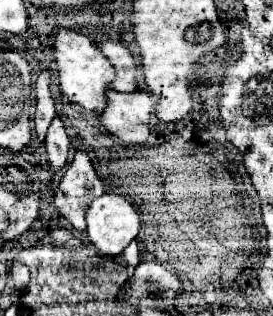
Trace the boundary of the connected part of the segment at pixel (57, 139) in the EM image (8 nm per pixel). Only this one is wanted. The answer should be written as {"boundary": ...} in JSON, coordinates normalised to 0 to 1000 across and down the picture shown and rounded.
{"boundary":[[[212,367],[190,380],[161,449],[176,481],[176,513],[190,519],[190,538],[212,544],[242,519],[242,487],[256,468],[256,430],[242,424],[242,405]]]}

